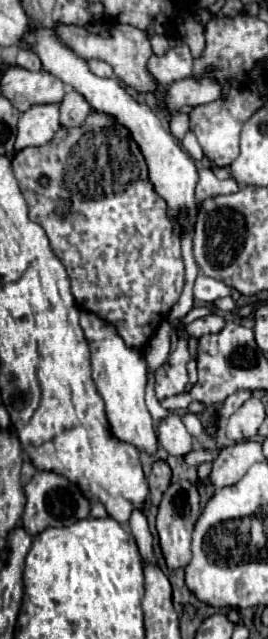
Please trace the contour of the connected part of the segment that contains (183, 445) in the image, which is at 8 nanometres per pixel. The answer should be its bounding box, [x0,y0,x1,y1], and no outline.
[157,414,193,456]

